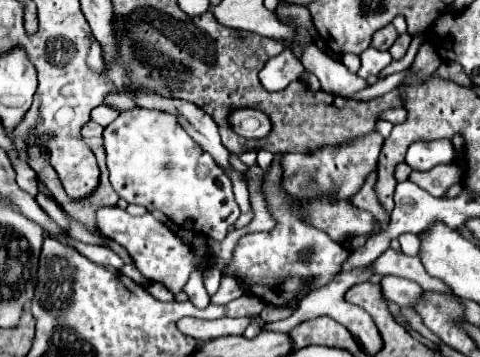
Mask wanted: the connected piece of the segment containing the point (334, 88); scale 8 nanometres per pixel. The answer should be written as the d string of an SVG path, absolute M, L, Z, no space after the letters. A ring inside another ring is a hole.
M314 43L304 49L302 65L320 79L320 85L322 85L320 91L326 91L326 93L332 93L338 97L348 97L348 95L368 87L362 77L352 75L342 65L342 61L332 59L324 51L320 51Z

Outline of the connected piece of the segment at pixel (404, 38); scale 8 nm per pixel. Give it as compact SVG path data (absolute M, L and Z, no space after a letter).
M408 33L398 35L398 39L396 39L396 41L394 41L394 45L390 47L390 55L392 55L392 57L396 57L396 59L402 59L402 57L406 55L406 51L408 51L410 41L412 41L412 37L410 37Z

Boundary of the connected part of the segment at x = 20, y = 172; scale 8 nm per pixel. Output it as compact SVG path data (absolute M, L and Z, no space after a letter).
M12 159L12 165L16 169L16 183L20 189L24 189L26 193L30 193L32 197L38 195L38 181L36 181L36 173L28 167L26 161L22 159Z

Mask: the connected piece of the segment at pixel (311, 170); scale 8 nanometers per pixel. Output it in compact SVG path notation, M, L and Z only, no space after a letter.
M366 133L354 143L344 143L338 147L320 147L312 153L288 153L284 155L284 189L296 201L320 197L320 195L336 195L338 199L350 199L362 187L366 175L376 169L380 147L384 139L380 133Z

